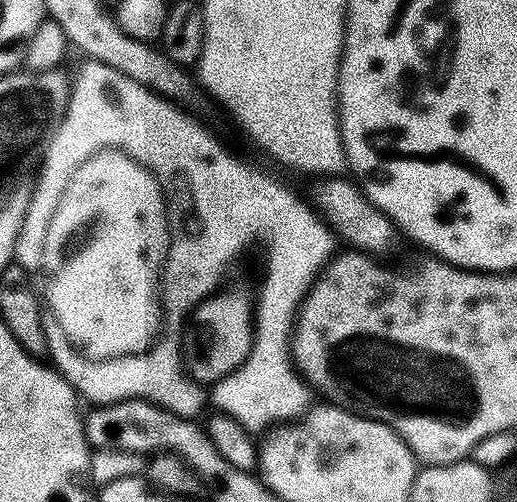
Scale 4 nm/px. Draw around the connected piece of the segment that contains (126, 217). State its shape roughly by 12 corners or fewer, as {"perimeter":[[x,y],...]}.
{"perimeter":[[118,150],[60,191],[46,307],[88,360],[161,332],[163,187]]}

